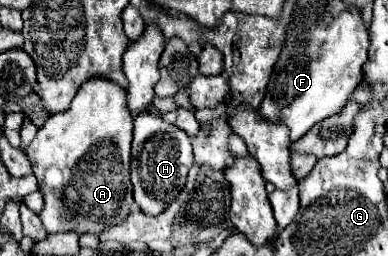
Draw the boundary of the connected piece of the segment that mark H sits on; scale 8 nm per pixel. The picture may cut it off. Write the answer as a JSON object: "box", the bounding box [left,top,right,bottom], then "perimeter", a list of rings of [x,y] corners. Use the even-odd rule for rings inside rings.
{"box":[131,112,193,216],"perimeter":[[[143,112],[133,120],[133,146],[131,146],[131,182],[133,182],[133,198],[137,206],[149,214],[157,216],[169,204],[175,202],[177,194],[185,188],[187,172],[193,166],[193,150],[189,136],[167,124],[161,116],[153,116]]]}

